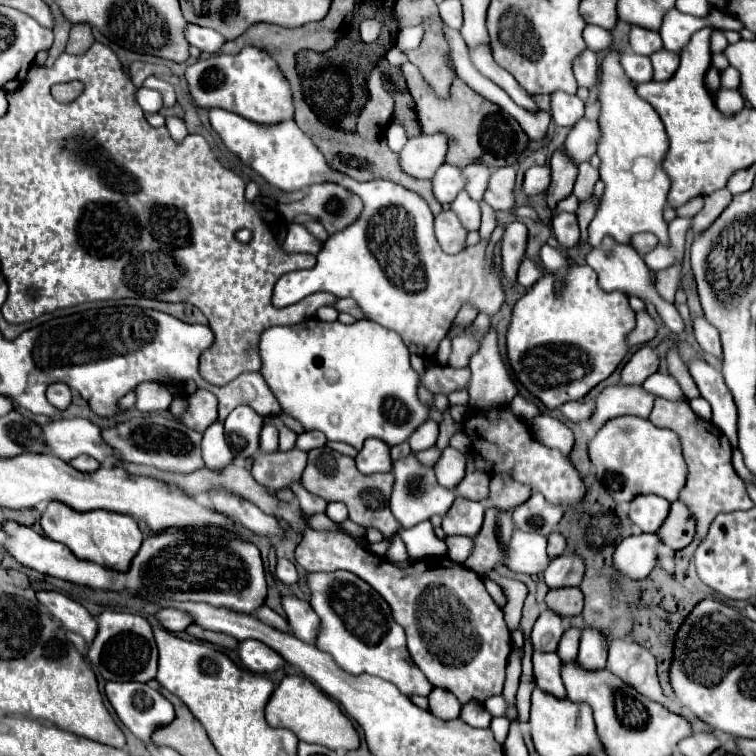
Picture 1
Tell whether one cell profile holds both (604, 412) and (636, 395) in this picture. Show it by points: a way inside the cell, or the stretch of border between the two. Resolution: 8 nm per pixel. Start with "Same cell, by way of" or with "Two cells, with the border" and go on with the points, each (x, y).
Same cell, by way of (619, 399)

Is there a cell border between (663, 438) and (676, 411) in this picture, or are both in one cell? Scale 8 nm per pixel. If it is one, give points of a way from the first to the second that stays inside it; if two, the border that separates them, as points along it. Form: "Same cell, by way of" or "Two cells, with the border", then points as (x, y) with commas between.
Two cells, with the border (649, 418), (649, 421), (652, 421), (657, 427), (671, 429), (676, 436), (680, 437), (683, 455), (688, 465), (688, 477), (678, 500)

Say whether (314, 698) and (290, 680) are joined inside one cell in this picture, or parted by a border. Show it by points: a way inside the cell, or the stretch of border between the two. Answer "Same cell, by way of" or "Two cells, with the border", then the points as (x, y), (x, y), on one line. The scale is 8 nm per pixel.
Same cell, by way of (301, 701)

